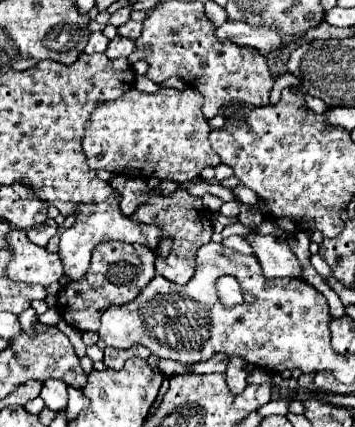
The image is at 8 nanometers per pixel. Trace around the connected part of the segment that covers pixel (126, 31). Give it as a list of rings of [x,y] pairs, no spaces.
[[[127,21],[125,25],[119,27],[119,35],[121,35],[121,37],[129,37],[129,39],[137,39],[137,37],[141,35],[141,23]]]

